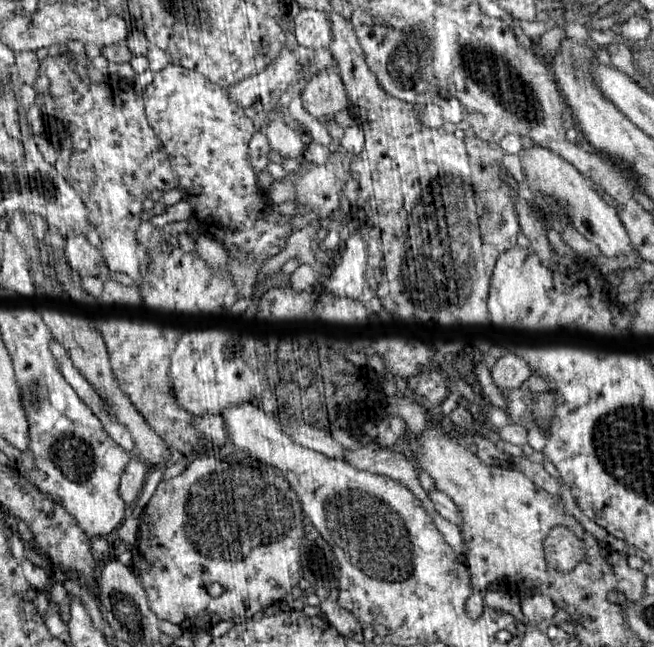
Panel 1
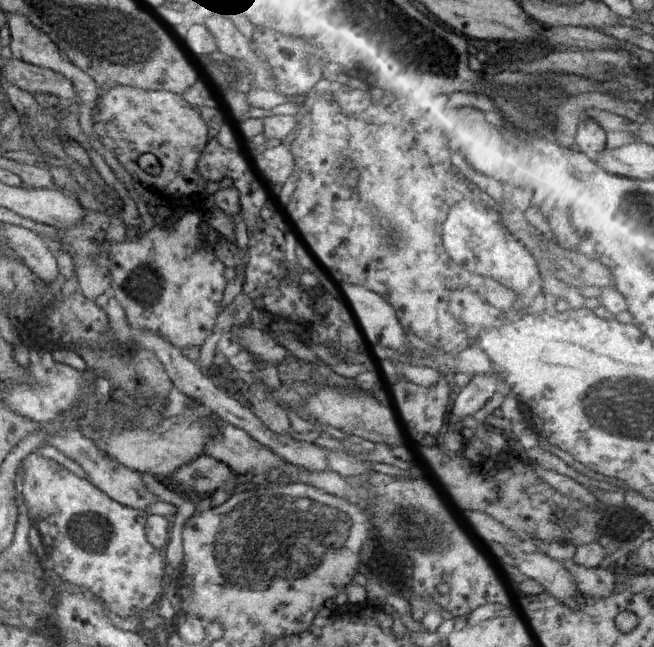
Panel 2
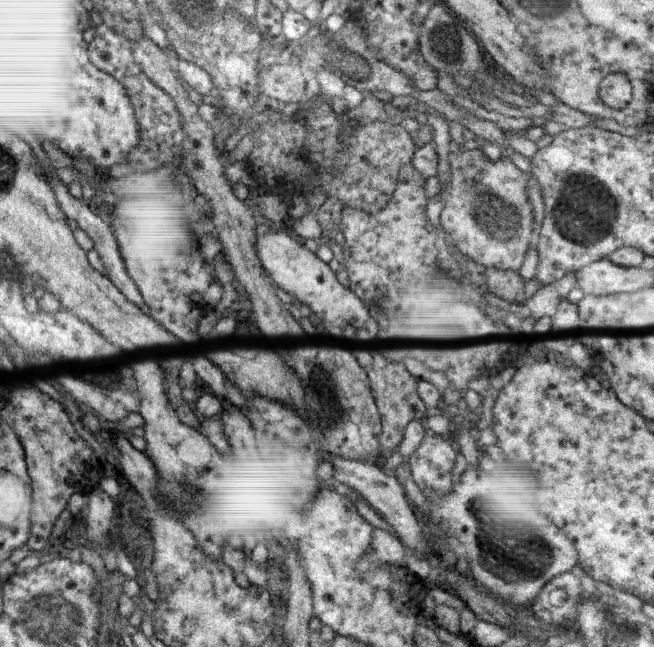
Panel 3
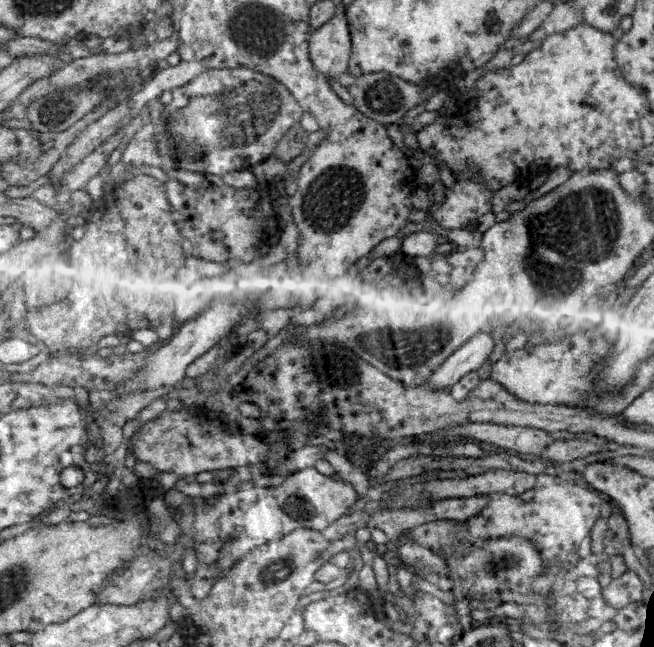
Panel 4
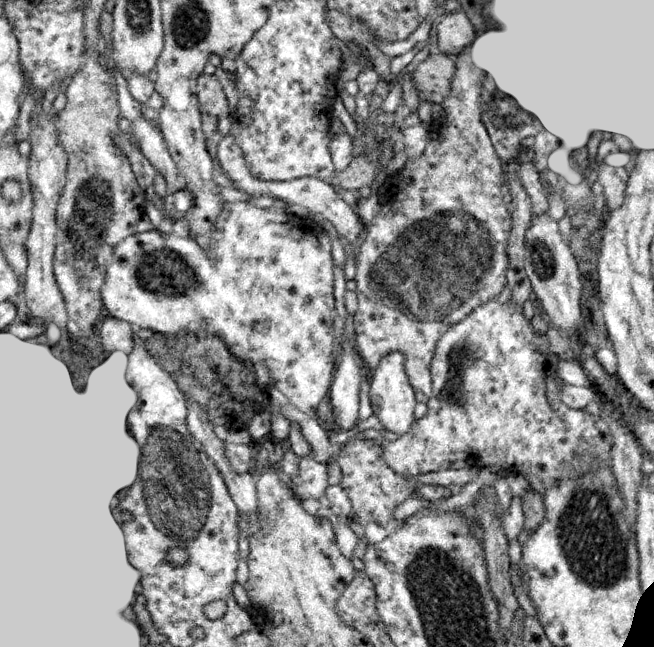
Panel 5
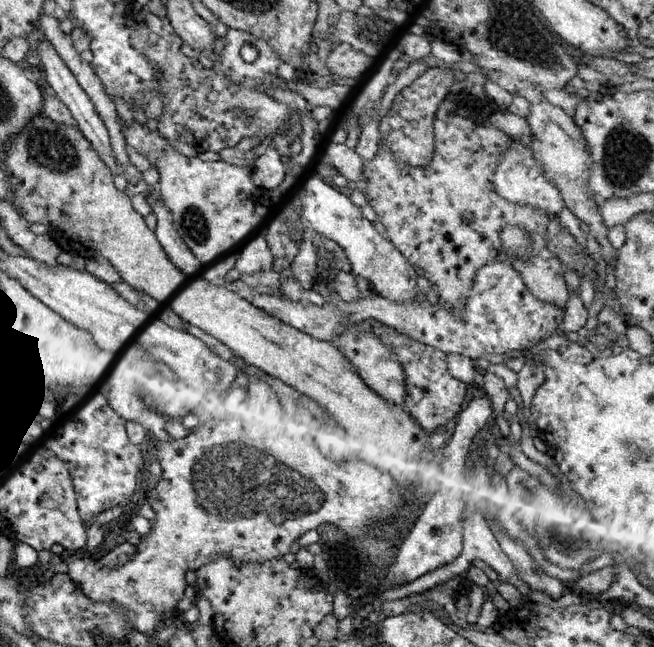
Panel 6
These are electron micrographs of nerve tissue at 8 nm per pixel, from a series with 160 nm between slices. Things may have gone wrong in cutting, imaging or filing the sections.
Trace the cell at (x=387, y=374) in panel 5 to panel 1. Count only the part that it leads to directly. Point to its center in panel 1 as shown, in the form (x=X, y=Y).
(x=646, y=461)

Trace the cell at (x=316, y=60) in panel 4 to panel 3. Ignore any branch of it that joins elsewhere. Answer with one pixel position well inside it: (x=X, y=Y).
(x=604, y=279)

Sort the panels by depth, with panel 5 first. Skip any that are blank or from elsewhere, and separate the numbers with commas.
5, 1, 2, 6, 3, 4

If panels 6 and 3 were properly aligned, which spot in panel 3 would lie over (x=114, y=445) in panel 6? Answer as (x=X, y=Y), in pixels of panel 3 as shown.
(x=67, y=448)

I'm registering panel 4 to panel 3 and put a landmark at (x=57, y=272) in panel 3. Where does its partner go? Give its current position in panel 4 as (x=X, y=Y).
(x=149, y=544)

